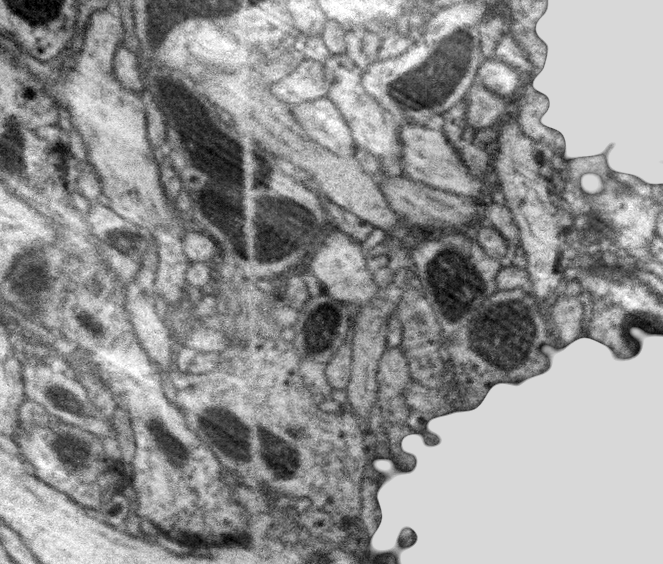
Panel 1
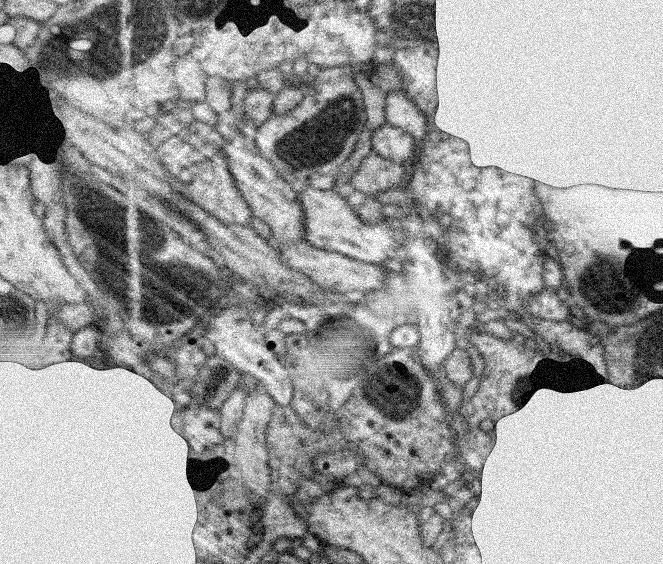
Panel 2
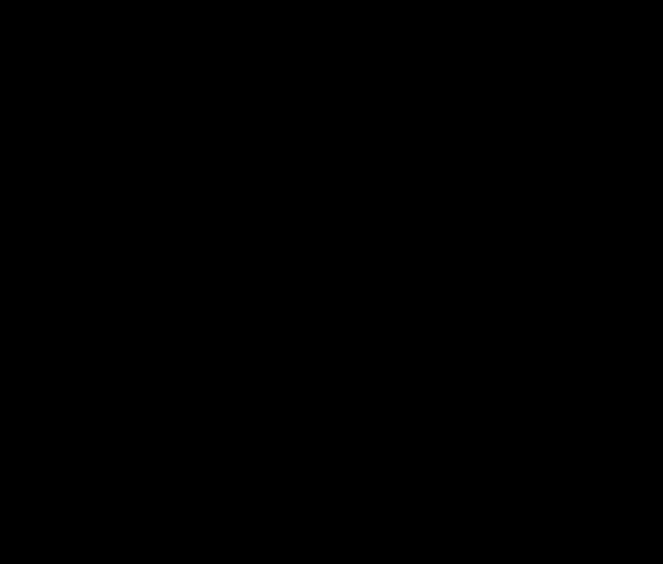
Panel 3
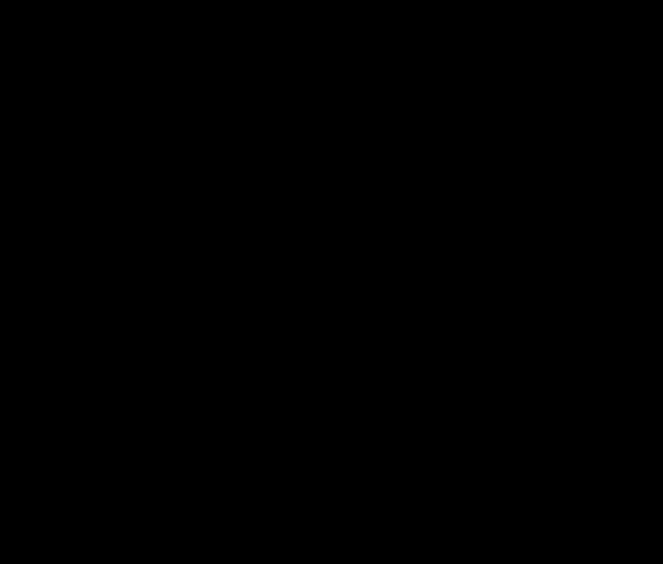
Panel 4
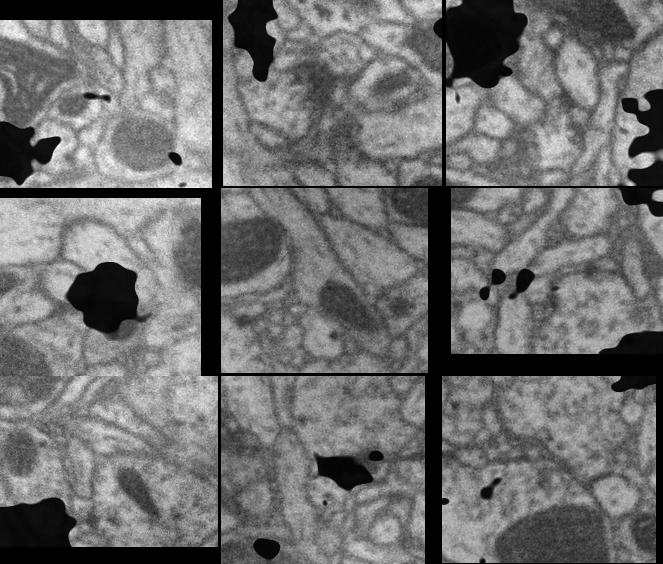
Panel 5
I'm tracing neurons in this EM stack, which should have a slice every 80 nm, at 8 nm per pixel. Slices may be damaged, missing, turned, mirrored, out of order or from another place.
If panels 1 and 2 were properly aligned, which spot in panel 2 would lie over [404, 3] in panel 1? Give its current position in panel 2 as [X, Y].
[286, 63]

